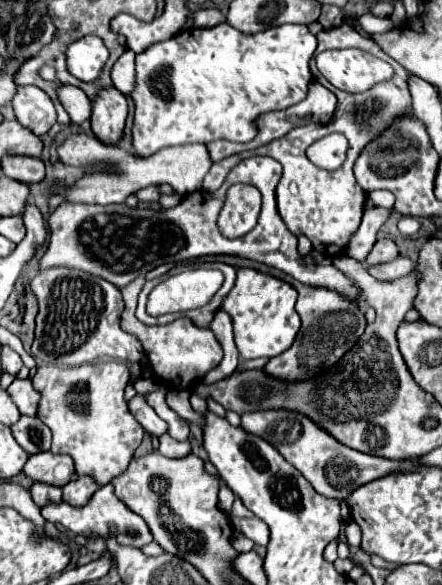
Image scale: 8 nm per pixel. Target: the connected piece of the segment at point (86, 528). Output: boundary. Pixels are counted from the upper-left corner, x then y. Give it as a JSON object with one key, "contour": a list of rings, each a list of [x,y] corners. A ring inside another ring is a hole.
{"contour":[[[105,484],[101,486],[91,498],[89,502],[83,506],[83,508],[75,508],[67,502],[61,502],[61,504],[55,504],[55,506],[45,506],[41,510],[41,516],[51,522],[51,524],[61,524],[63,528],[75,532],[75,534],[81,534],[85,538],[111,538],[109,532],[111,528],[115,528],[115,540],[121,544],[121,546],[135,546],[135,548],[143,548],[145,544],[153,542],[153,536],[151,536],[151,530],[147,526],[147,522],[135,514],[125,502],[121,502],[115,492],[113,492],[113,486],[111,484]]]}

